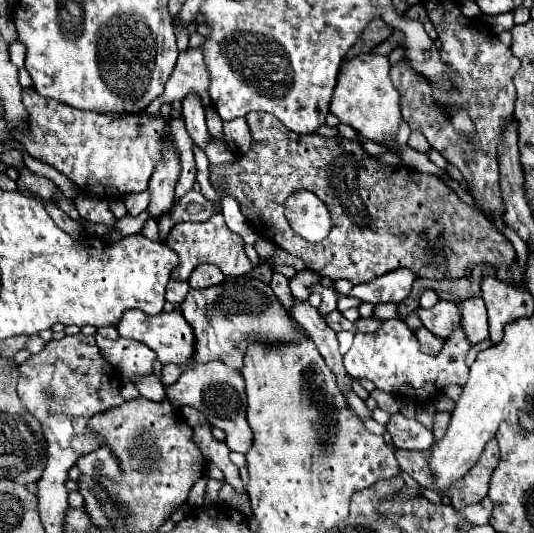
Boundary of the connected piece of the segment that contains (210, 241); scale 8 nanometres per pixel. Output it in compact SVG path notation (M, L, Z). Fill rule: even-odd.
M218 212L214 214L210 220L206 222L200 222L200 224L194 224L194 222L180 222L180 224L174 224L170 234L168 234L168 246L178 254L180 262L178 266L172 270L172 278L176 280L188 280L192 270L204 262L208 264L214 264L218 266L224 276L242 276L246 272L252 270L252 264L248 260L248 256L244 254L244 242L238 234L230 232L226 222L224 222L224 216Z

